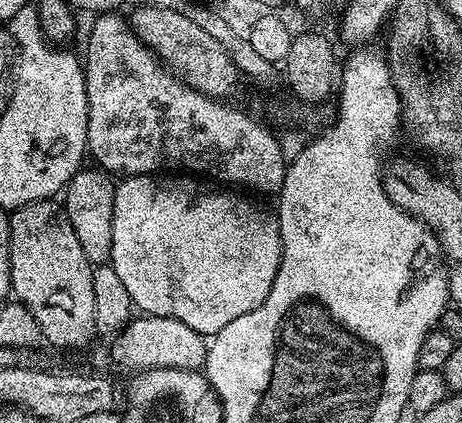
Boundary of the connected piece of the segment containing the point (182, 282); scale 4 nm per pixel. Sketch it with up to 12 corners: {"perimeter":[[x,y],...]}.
{"perimeter":[[196,176],[116,182],[133,307],[214,336],[270,296],[280,219]]}

